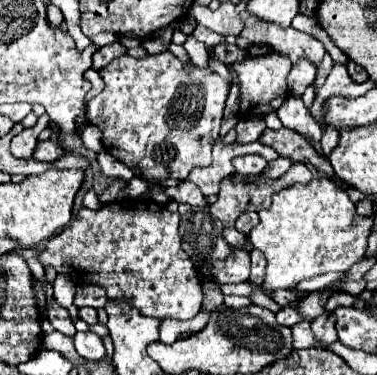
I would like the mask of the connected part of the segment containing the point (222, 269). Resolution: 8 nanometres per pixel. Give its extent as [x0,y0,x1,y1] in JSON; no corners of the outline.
[201,250,251,284]

